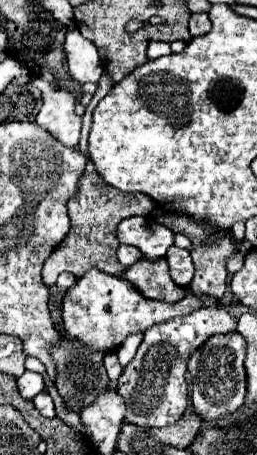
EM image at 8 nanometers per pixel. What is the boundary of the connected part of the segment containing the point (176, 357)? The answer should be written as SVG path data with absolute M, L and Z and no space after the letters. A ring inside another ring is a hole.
M207 298L199 310L187 316L155 324L143 334L143 342L135 358L125 366L117 390L125 398L125 420L141 428L161 428L177 422L187 408L185 370L189 356L211 336L231 334L237 330L237 320L215 298Z

